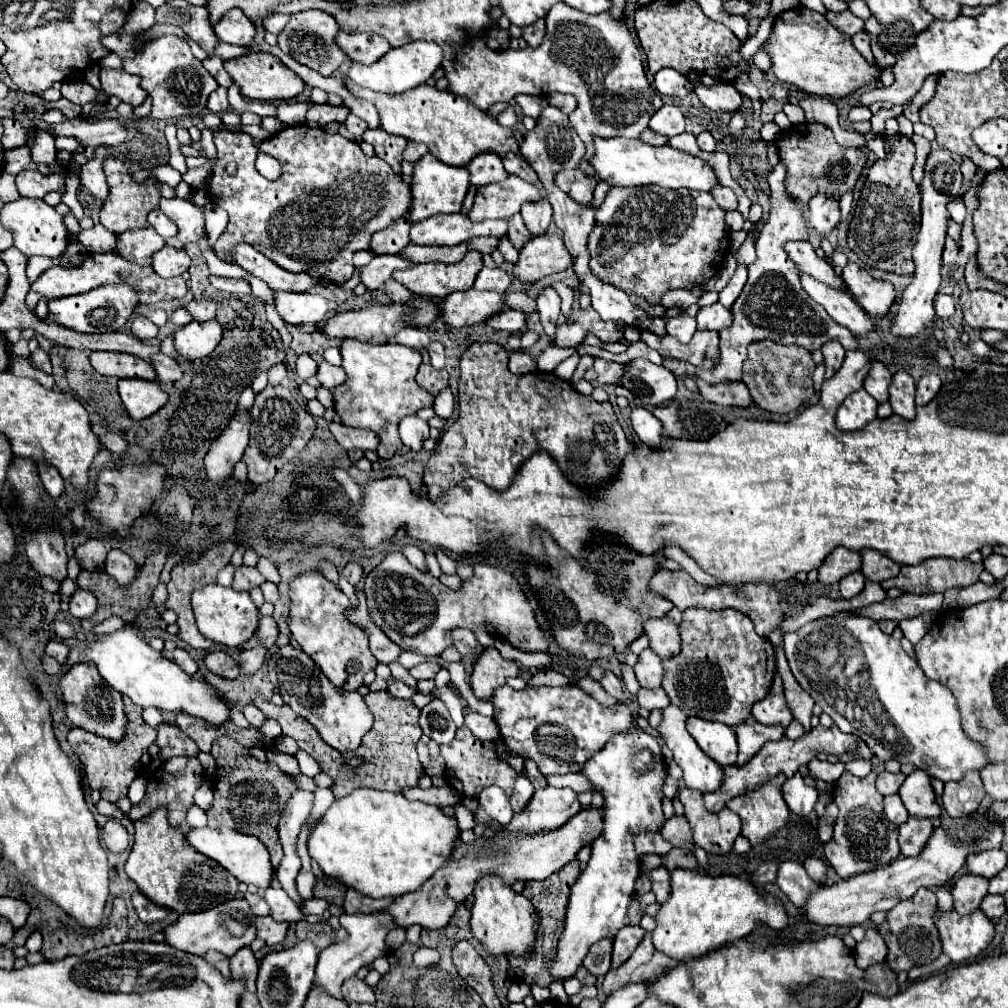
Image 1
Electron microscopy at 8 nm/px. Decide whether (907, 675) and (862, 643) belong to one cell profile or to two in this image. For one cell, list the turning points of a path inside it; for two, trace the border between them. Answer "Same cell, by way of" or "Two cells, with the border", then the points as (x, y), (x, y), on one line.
Same cell, by way of (881, 663)

